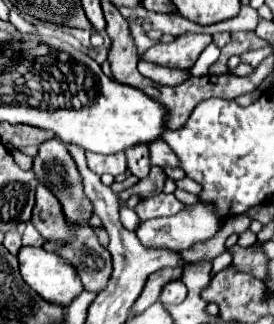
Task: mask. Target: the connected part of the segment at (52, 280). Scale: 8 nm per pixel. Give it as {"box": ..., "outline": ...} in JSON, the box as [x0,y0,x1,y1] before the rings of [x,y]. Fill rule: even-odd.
{"box":[18,246,84,306],"outline":[[[24,246],[18,262],[24,282],[52,304],[68,306],[84,290],[76,270],[62,256],[46,252],[44,248]]]}

